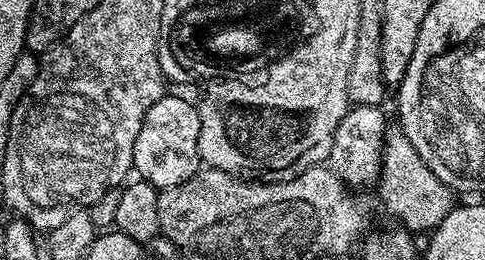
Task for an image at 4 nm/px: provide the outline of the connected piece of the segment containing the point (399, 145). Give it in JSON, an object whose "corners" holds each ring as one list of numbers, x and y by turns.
{"corners":[[398,124,387,127,387,137,383,144,383,171,379,174,378,190,379,202,383,205,384,212,389,217,396,218,399,221,396,223,408,232,434,230,457,205,456,191,437,176,433,176,425,160,421,160,417,148,413,148,409,136]]}

